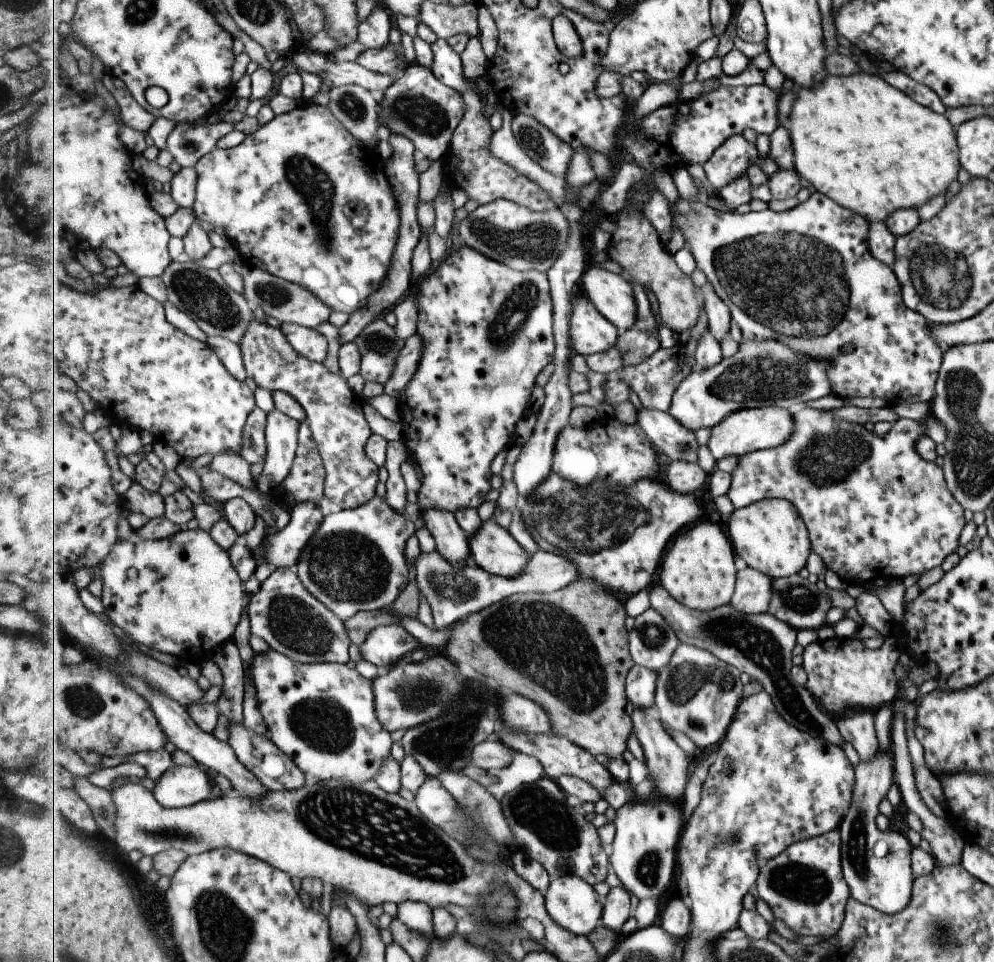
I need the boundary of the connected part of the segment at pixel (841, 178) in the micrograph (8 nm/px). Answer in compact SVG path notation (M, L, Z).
M860 70L853 75L832 76L831 74L826 74L819 85L815 87L795 88L795 90L796 103L793 104L788 130L792 139L792 148L794 149L796 172L811 183L812 190L824 196L829 196L839 206L845 207L846 210L853 211L857 215L861 215L867 222L885 222L885 218L898 209L916 210L934 194L944 192L947 184L956 178L959 166L957 163L957 146L954 138L955 128L949 124L945 116L932 112L929 108L914 102L909 95L905 95L903 92L892 88L879 76L869 75Z

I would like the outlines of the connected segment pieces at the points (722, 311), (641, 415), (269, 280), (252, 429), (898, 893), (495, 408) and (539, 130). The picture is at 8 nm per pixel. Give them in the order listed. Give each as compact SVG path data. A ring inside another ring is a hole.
M711 282L707 286L711 288L704 288L704 310L709 316L710 332L721 342L729 333L734 320L729 306L719 297Z
M641 407L637 410L637 423L669 462L696 463L699 460L699 442L694 432L689 431L669 412Z
M248 264L240 269L240 274L244 281L244 298L251 304L251 307L261 307L265 315L273 317L281 325L288 323L317 329L321 324L328 322L329 314L332 313L330 307L327 307L317 295L313 295L306 287L288 282Z
M256 407L250 413L242 443L242 456L249 465L262 464L264 466L268 458L267 428L268 415L261 408Z
M883 704L872 713L876 752L873 760L860 760L855 766L851 806L838 830L843 830L843 878L847 878L851 897L856 902L873 907L882 915L891 915L903 910L912 896L914 877L910 870L910 853L913 847L908 844L904 835L894 831L880 832L874 822L879 802L886 798L890 785L894 783L890 752L894 710L892 704Z
M461 246L457 252L450 252L435 271L425 280L415 284L415 293L418 294L420 318L418 323L418 334L426 343L421 365L418 366L415 377L407 386L403 397L400 399L403 405L404 436L402 441L410 456L413 456L420 465L424 479L422 488L419 490L417 503L422 510L440 509L453 514L466 509L479 509L487 500L487 494L491 492L491 466L493 460L509 448L517 436L517 426L523 420L523 414L531 404L531 394L537 385L537 376L545 370L545 366L553 364L556 354L556 341L554 334L554 300L551 295L551 286L548 275L539 270L517 271L508 268L501 262L496 262L481 252Z
M519 113L510 116L517 144L545 171L561 178L566 176L575 149L564 142L536 117Z

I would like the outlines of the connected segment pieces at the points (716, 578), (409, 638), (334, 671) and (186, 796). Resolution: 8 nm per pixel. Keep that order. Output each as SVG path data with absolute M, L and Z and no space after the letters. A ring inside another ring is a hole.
M706 518L699 520L683 532L679 533L667 550L659 567L658 581L681 604L694 610L711 611L729 605L734 598L737 581L737 568L733 544L721 525L711 524Z
M397 623L382 625L371 632L367 641L360 646L361 656L377 667L390 665L391 668L405 653L419 649L421 642Z
M269 650L266 654L254 654L252 676L257 690L258 700L260 703L261 713L265 718L267 727L269 728L269 738L278 747L279 750L285 752L294 764L307 775L310 781L329 781L331 779L343 779L355 784L374 780L381 772L382 767L386 764L387 758L391 757L391 746L393 746L393 738L391 734L382 726L379 721L376 710L376 699L374 694L374 682L364 678L351 664L342 663L301 663L294 659L288 658L286 655L280 654L275 650Z
M175 765L155 781L152 791L168 809L185 808L214 797L215 781L202 765Z

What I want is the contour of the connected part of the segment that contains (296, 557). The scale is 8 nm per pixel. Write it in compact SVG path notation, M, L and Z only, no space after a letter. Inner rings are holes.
M304 503L291 510L290 524L280 532L265 535L264 560L277 567L295 568L324 522L321 508Z

